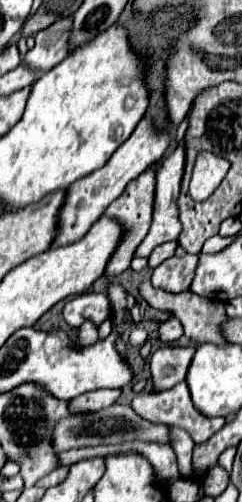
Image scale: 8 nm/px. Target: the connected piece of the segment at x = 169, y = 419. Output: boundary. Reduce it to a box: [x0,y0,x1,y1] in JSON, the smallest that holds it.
[130,381,226,443]

